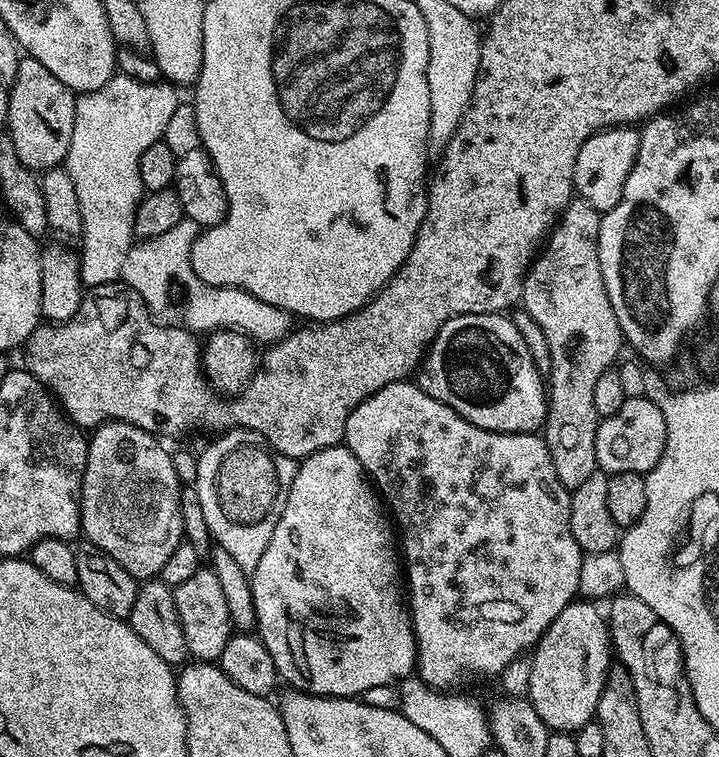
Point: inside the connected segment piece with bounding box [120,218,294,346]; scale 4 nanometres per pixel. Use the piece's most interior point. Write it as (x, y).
(151, 265)

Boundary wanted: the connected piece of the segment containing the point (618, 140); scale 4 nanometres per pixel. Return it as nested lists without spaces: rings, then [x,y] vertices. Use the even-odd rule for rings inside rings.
[[[632,126],[603,128],[586,138],[574,162],[572,187],[575,195],[601,214],[614,210],[614,206],[622,202],[622,190],[626,190],[626,178],[630,178],[630,170],[638,158],[639,145],[640,132]]]

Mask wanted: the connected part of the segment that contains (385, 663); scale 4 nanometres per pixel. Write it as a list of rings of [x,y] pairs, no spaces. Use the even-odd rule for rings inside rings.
[[[347,446],[318,450],[299,461],[296,477],[286,498],[286,506],[282,510],[282,518],[278,518],[278,526],[274,526],[270,546],[266,546],[266,554],[262,554],[262,562],[258,562],[258,566],[250,574],[250,579],[260,641],[266,646],[270,658],[274,658],[279,679],[283,683],[285,680],[286,683],[292,684],[288,686],[295,691],[309,692],[311,696],[360,698],[364,691],[373,689],[374,686],[395,685],[413,675],[416,666],[416,636],[412,632],[412,617],[406,603],[406,592],[402,587],[402,560],[398,555],[394,524],[368,473],[364,471],[362,462],[354,458]]]

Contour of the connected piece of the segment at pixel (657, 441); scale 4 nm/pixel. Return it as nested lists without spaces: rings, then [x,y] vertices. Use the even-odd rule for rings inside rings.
[[[647,395],[625,396],[622,406],[614,414],[603,417],[597,423],[594,450],[596,451],[596,467],[601,472],[638,472],[646,474],[662,458],[662,450],[666,446],[666,418],[662,414],[659,403],[655,399],[648,400]]]

